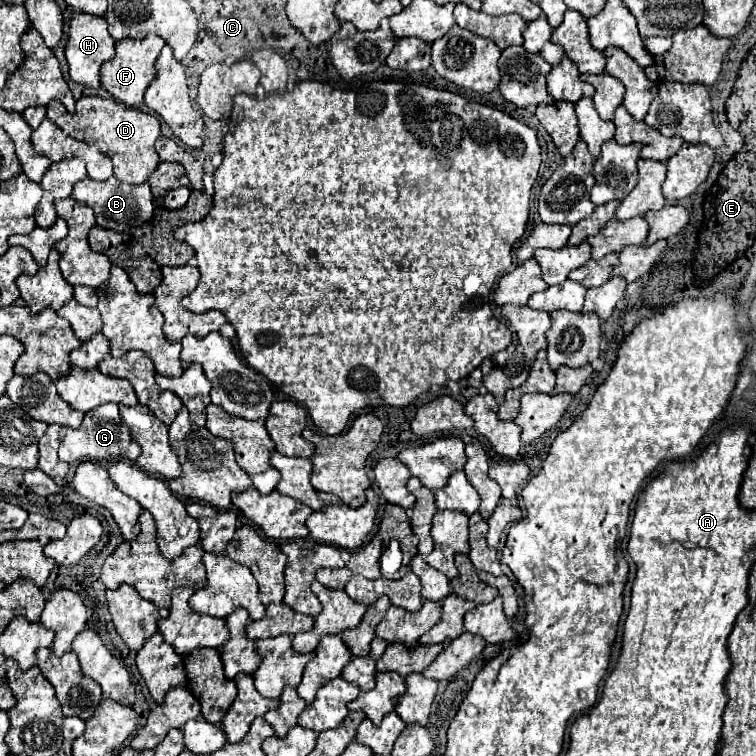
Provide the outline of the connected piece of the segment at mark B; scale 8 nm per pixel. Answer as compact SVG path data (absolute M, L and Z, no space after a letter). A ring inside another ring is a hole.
M114 176L104 180L104 182L96 182L92 178L84 178L84 180L76 182L72 196L76 200L86 202L88 206L92 206L98 226L108 228L108 230L116 230L116 232L128 230L134 222L136 224L146 222L152 216L152 212L154 212L152 194L150 194L150 186L148 184L140 184L140 186L124 184L124 182L118 182Z

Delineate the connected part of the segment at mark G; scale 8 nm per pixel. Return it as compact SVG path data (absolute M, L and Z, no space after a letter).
M104 404L96 410L88 410L84 414L84 422L78 430L62 426L60 428L60 448L58 448L60 460L68 464L78 464L84 460L110 460L110 458L128 458L136 462L140 456L140 446L134 442L128 434L128 428L118 416L118 404Z

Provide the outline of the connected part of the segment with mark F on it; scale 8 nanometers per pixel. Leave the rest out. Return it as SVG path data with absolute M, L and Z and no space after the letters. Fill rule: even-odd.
M148 34L146 38L142 40L134 40L134 38L126 38L126 40L120 40L116 42L116 56L108 62L104 62L102 66L102 74L100 74L100 80L102 80L102 88L106 92L110 92L114 98L120 98L124 104L128 106L140 106L142 100L144 100L144 92L148 88L148 84L154 80L154 62L160 54L160 50L164 48L164 40L160 36L154 36L154 34Z

